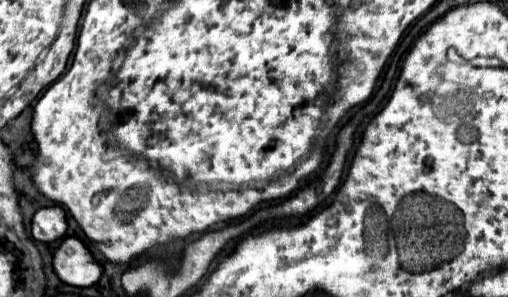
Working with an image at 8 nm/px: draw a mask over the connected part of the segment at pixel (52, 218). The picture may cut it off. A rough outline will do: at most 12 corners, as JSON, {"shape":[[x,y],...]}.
{"shape":[[40,208],[32,218],[32,236],[40,242],[64,238],[66,212]]}

